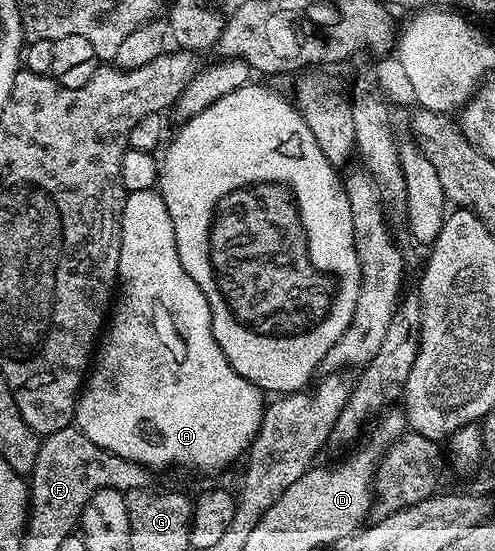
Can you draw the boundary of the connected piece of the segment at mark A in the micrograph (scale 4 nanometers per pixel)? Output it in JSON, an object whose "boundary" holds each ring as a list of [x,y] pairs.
{"boundary":[[[156,188],[127,193],[122,201],[118,270],[120,271],[118,295],[115,297],[114,307],[110,312],[110,323],[107,325],[106,335],[95,353],[94,363],[87,373],[76,401],[75,427],[79,428],[82,434],[86,434],[86,438],[90,438],[90,442],[94,442],[94,446],[102,446],[102,450],[110,450],[122,458],[130,458],[130,462],[138,462],[149,470],[168,468],[171,464],[181,464],[182,467],[193,468],[196,472],[216,472],[219,468],[234,463],[239,456],[241,459],[247,453],[248,447],[252,445],[257,430],[260,429],[260,420],[264,416],[266,400],[260,389],[254,387],[246,378],[242,378],[242,374],[238,374],[234,370],[234,366],[230,366],[226,354],[222,354],[222,346],[218,346],[212,333],[212,319],[210,318],[210,306],[206,302],[206,294],[202,294],[202,290],[198,290],[194,278],[190,278],[190,274],[186,274],[186,270],[178,258],[174,222],[170,222],[170,210],[166,210],[166,202],[160,197]]]}

